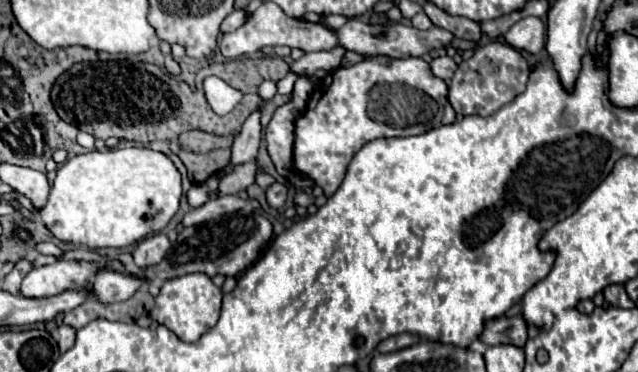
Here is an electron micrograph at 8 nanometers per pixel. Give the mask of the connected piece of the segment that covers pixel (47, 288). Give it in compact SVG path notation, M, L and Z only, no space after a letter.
M57 260L55 264L33 268L33 270L29 270L29 274L21 282L21 296L25 296L25 298L49 298L49 296L61 294L61 292L71 290L71 288L85 288L93 280L95 270L103 268L103 266L107 266L111 270L123 270L121 262L95 264L95 262L85 262L85 260Z

